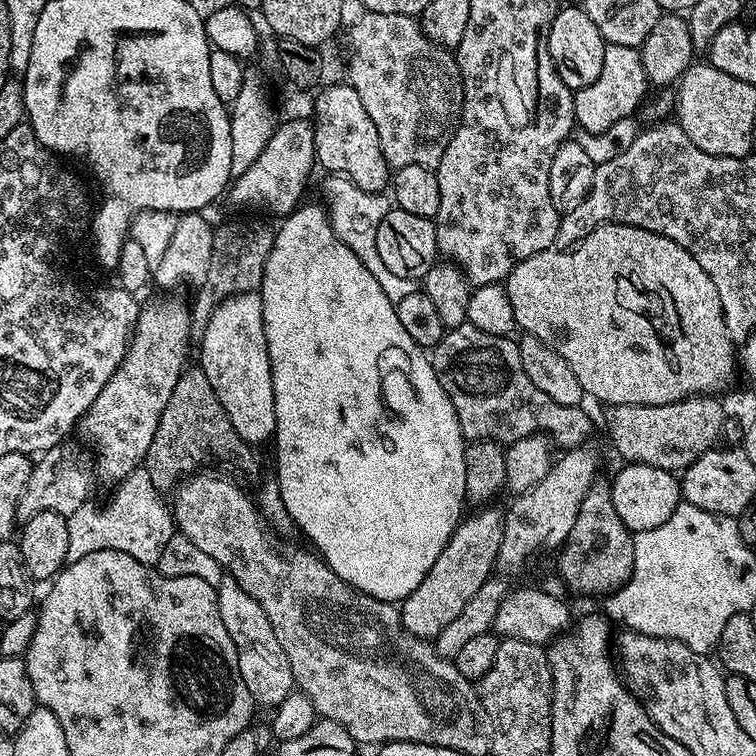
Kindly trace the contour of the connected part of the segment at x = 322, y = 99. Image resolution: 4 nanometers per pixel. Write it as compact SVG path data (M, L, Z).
M341 82L321 87L316 96L316 121L314 120L314 146L316 163L328 174L345 176L358 190L383 193L390 184L390 169L378 142L378 130L358 98L358 90Z

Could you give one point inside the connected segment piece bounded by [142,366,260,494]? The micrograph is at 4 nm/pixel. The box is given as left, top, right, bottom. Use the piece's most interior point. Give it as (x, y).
(194, 433)

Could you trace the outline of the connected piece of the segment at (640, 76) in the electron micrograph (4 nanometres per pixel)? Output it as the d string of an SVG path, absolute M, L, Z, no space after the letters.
M608 44L604 49L602 70L598 78L594 78L590 86L575 89L576 124L585 132L606 130L606 126L614 126L614 122L632 116L635 108L644 100L644 91L649 91L649 88L646 72L642 70L639 48Z

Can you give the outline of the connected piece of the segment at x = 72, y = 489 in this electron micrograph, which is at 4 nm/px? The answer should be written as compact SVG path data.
M73 442L56 444L46 453L43 453L33 463L30 482L26 484L26 490L18 504L16 511L17 521L23 522L34 518L34 514L42 514L49 510L59 516L69 517L79 508L83 508L93 498L92 476L94 480L94 464L91 459L84 457L84 452Z

